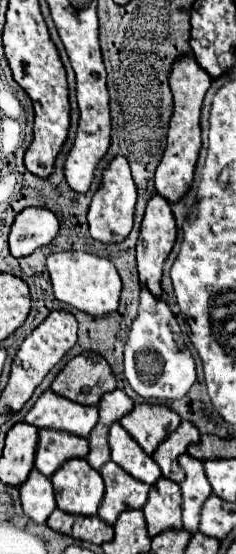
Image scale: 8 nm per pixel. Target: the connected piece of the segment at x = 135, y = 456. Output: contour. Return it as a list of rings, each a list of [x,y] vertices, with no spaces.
[[[115,422],[109,430],[109,448],[111,460],[135,480],[141,480],[143,484],[151,486],[161,478],[161,470],[157,468],[153,458],[141,450],[141,446],[123,430],[119,422]]]

